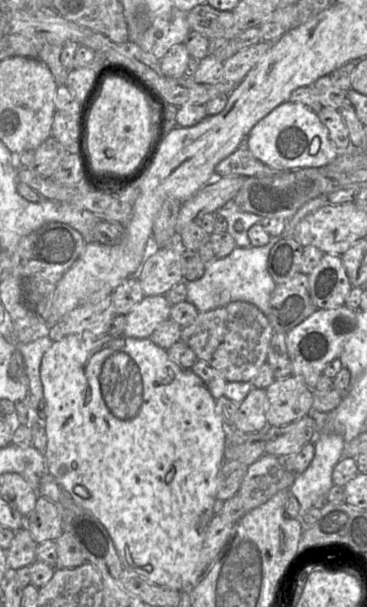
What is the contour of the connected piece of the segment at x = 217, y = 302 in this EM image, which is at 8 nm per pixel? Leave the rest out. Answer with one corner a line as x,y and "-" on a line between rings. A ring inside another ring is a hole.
288,222
284,232
279,236
273,236
267,245
247,248
237,246
228,256
216,258
206,266
205,273
200,279
186,282
186,300
199,312
223,307
234,301
245,301
255,305
268,317
270,299
277,284
267,270
267,257
270,248
282,237
294,237
291,236

